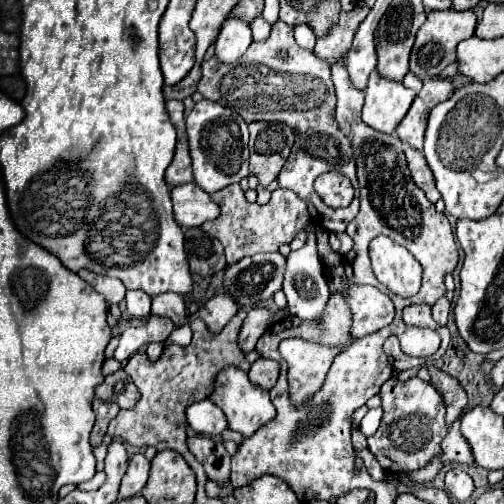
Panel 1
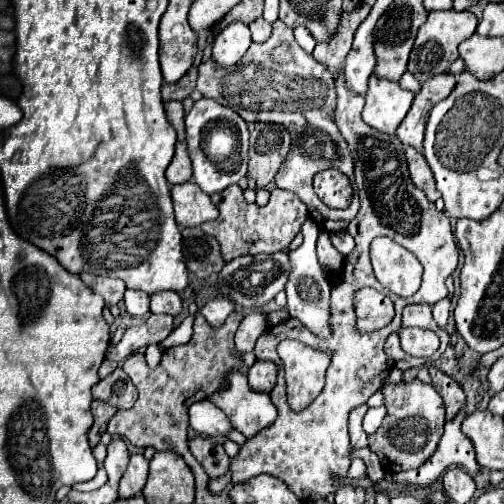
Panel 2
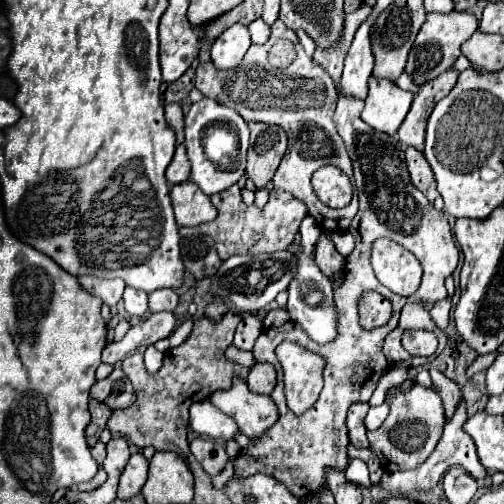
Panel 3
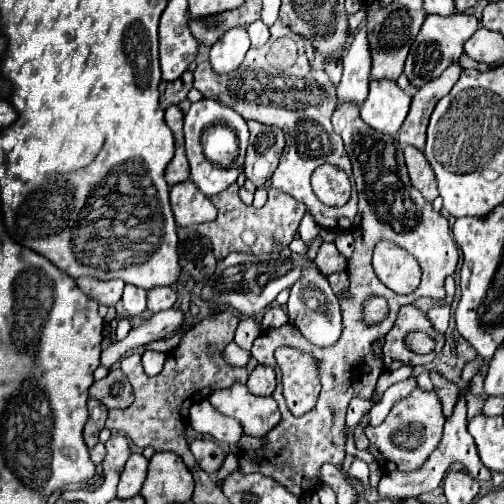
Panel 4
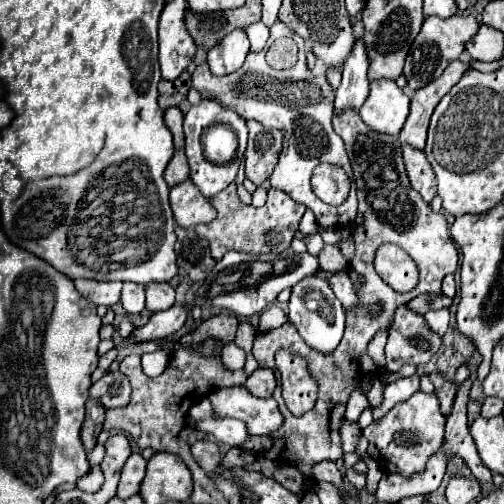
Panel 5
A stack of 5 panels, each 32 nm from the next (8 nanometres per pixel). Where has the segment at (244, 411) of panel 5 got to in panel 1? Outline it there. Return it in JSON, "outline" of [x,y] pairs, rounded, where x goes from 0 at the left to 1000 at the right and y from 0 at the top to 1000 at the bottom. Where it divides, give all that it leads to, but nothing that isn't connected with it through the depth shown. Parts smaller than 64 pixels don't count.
{"outline":[[[448,726],[444,734],[437,734],[437,742],[425,754],[425,774],[417,782],[417,794],[448,821],[452,849],[464,857],[476,857],[488,869],[500,865],[520,841],[540,833],[540,825],[548,825],[548,813],[536,798],[532,774],[500,762],[492,754],[492,742],[468,726]]]}

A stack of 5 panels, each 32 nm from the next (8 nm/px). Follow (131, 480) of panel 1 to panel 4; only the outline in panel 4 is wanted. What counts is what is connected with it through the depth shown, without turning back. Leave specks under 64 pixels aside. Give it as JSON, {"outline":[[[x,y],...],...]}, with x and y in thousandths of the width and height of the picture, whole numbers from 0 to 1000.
{"outline":[[[262,901],[246,925],[246,937],[238,944],[234,960],[234,988],[262,988],[278,976],[286,952],[290,952],[294,913],[282,901]]]}

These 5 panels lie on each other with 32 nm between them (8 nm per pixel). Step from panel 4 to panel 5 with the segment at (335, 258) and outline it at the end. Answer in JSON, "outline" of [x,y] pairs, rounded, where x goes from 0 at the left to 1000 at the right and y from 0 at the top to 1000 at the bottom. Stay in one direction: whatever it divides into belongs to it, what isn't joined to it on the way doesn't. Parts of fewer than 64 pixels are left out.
{"outline":[[[645,484],[631,504],[635,534],[645,540],[675,540],[690,532],[690,518],[675,494],[663,486]]]}

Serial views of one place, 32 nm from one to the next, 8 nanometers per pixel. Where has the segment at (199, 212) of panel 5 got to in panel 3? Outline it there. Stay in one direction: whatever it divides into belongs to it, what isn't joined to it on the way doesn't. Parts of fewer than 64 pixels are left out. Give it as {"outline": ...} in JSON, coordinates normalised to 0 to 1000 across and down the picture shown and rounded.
{"outline":[[[381,357],[341,369],[337,389],[341,389],[345,425],[349,425],[349,444],[357,452],[393,448],[393,444],[417,440],[433,429],[417,393],[405,381],[397,381],[397,373]]]}

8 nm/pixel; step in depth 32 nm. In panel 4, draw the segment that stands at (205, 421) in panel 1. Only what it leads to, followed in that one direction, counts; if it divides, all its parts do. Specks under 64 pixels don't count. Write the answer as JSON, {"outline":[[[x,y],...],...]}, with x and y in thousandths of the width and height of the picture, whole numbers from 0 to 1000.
{"outline":[[[413,794],[387,798],[377,806],[377,845],[393,861],[413,861],[425,873],[448,877],[448,881],[472,881],[476,865],[484,861],[476,841],[468,833],[437,821]]]}

